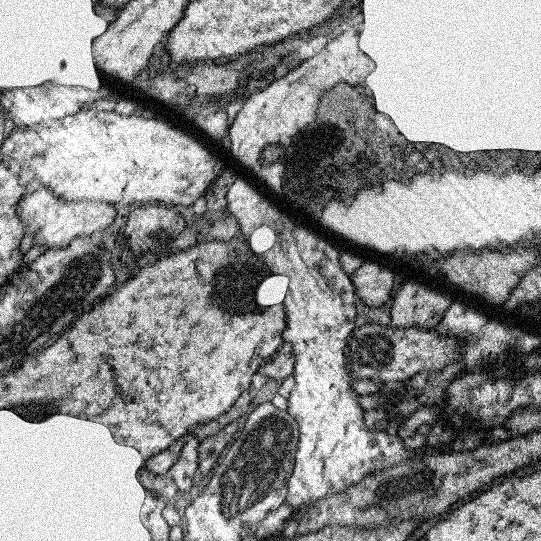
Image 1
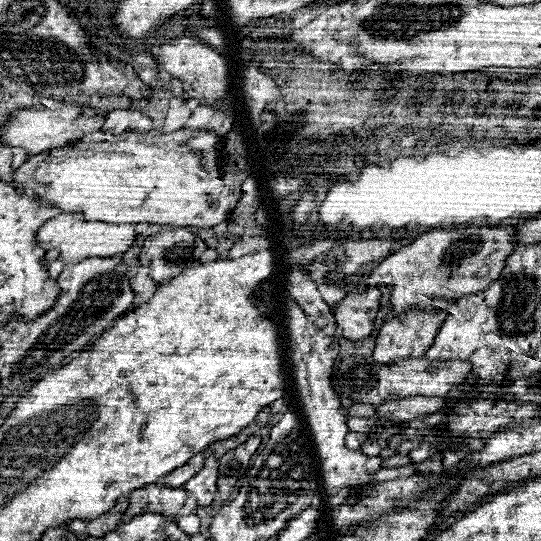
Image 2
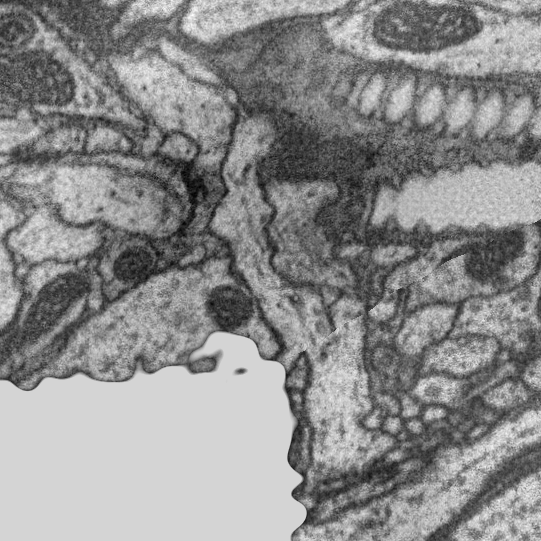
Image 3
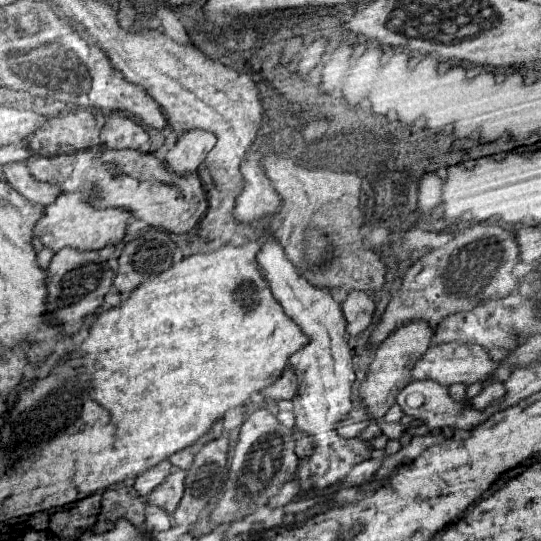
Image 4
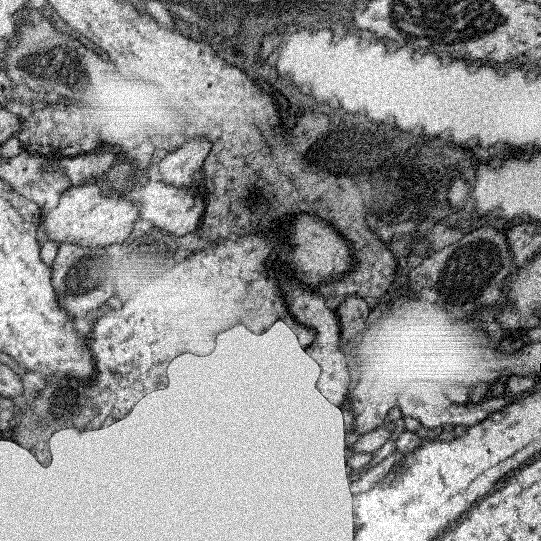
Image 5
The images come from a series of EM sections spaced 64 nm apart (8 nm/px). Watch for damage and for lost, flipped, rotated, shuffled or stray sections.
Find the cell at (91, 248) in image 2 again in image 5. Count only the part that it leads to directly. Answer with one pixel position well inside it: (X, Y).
(85, 217)

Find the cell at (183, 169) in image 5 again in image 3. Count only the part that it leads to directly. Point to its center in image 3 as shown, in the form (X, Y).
(179, 148)

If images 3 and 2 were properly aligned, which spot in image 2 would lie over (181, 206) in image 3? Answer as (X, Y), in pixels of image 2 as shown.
(230, 197)

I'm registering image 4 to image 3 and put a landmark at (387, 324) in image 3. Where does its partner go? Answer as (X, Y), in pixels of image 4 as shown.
(371, 332)

